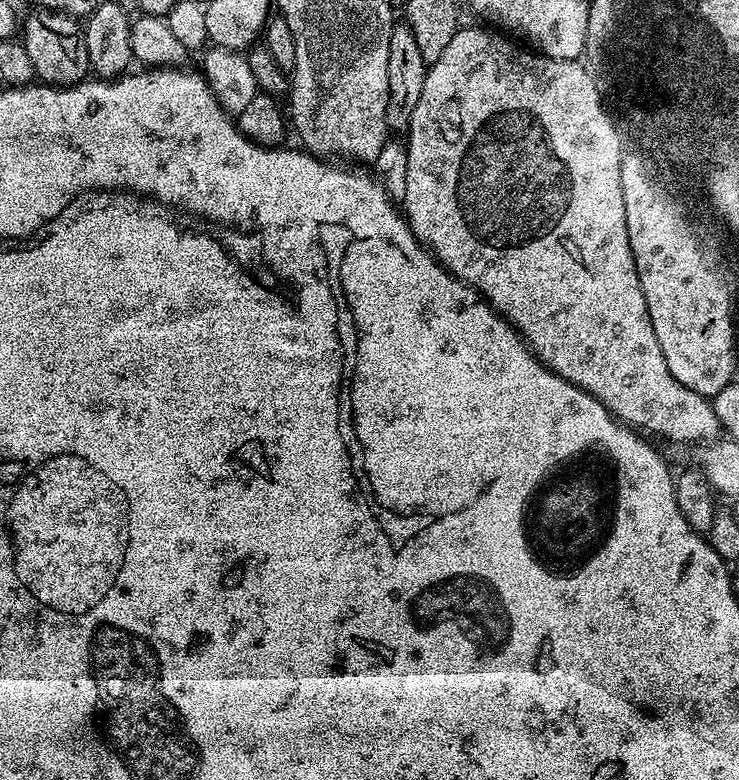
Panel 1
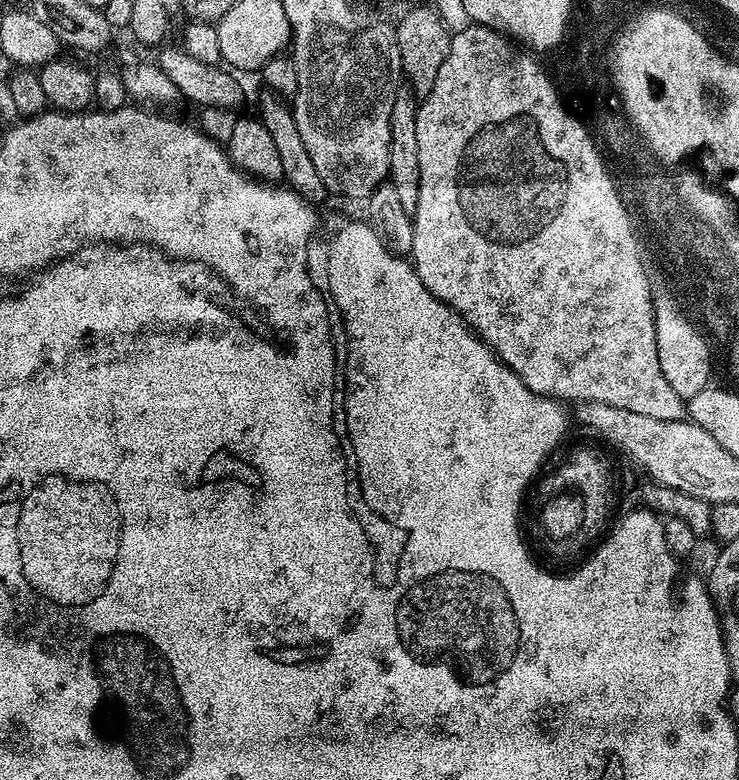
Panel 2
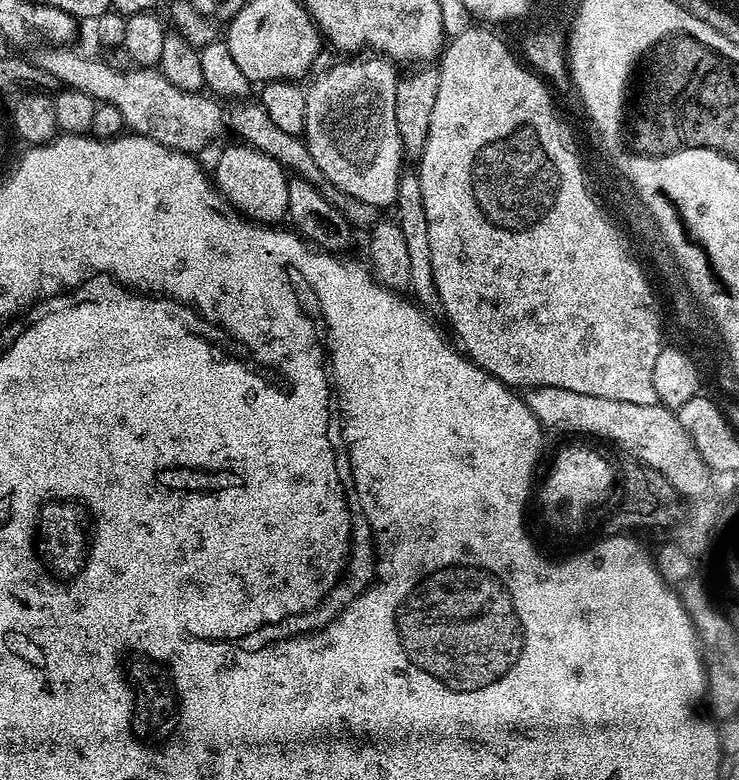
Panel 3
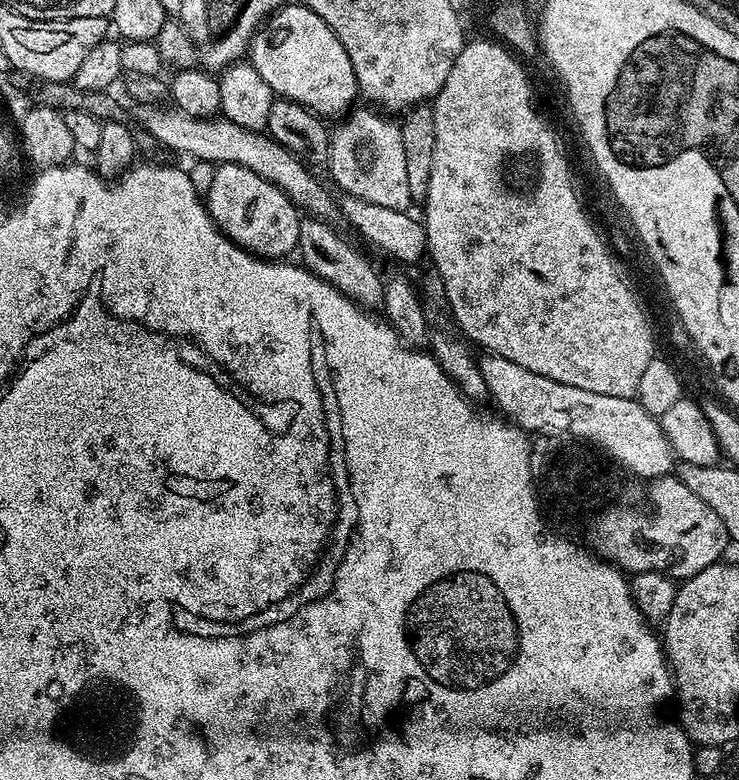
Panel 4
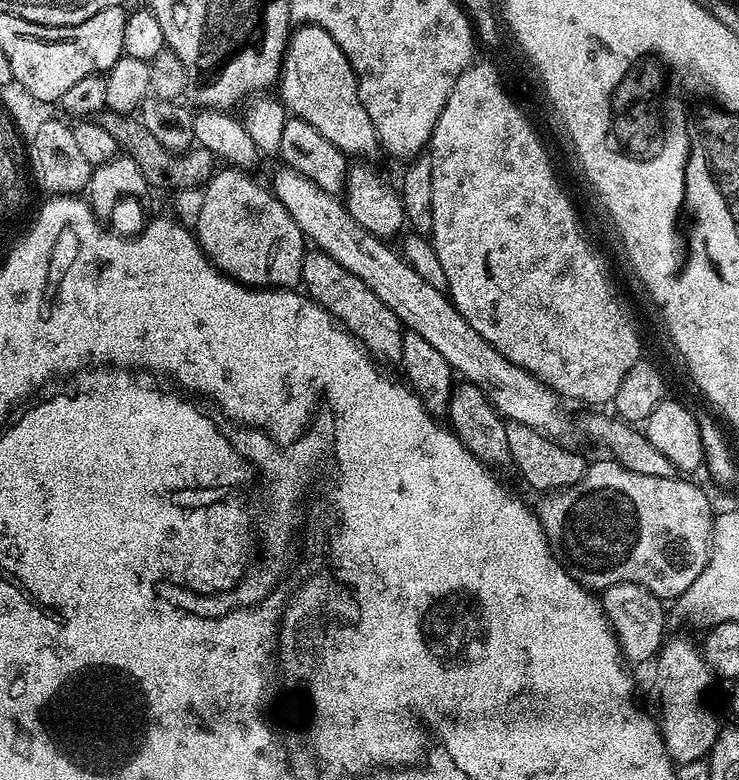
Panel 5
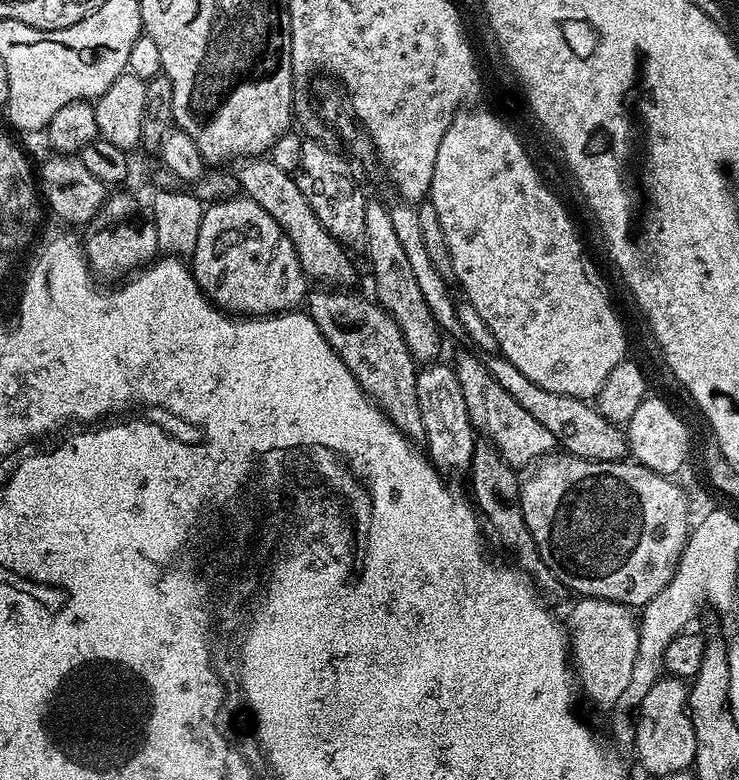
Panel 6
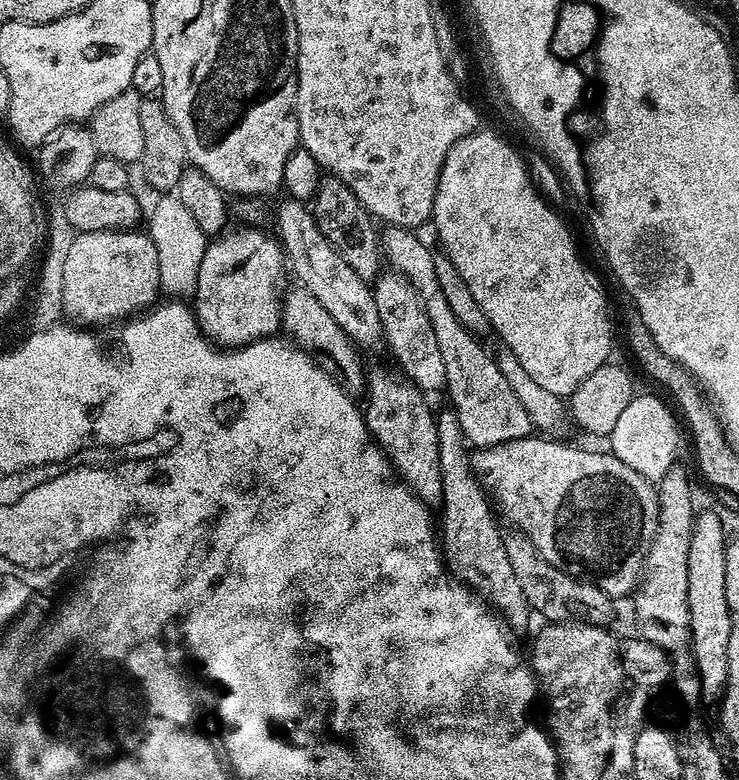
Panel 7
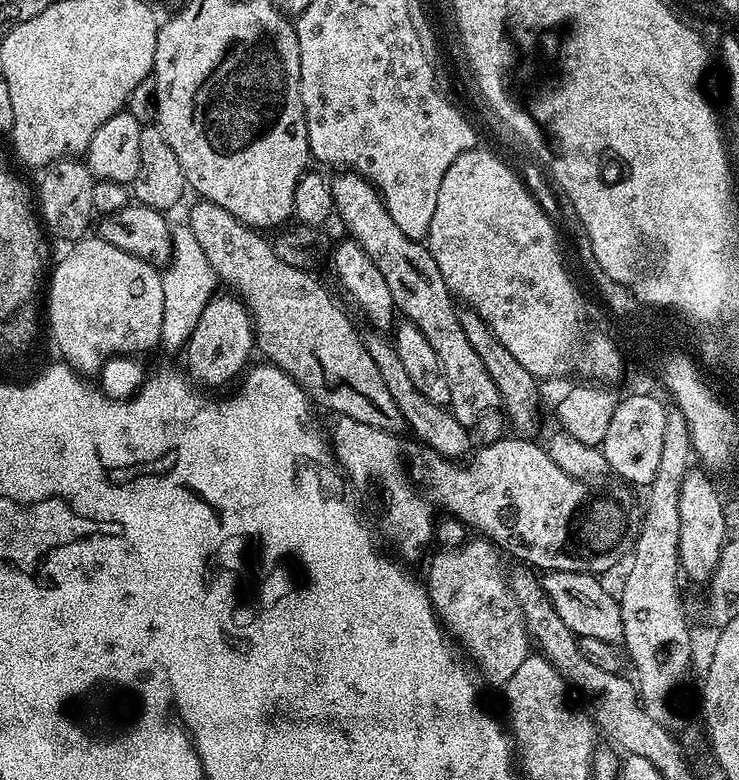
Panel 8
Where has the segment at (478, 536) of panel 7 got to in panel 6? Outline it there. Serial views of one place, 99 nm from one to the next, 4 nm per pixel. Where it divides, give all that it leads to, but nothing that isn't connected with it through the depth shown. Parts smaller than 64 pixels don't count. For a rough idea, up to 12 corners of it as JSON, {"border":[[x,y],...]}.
{"border":[[451,363],[417,371],[427,455],[467,469],[478,438]]}

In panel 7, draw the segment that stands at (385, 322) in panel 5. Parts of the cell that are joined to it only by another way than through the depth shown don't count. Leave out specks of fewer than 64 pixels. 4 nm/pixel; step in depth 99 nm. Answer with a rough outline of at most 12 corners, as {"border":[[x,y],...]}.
{"border":[[399,371],[367,373],[364,422],[426,505],[444,498],[425,393]]}

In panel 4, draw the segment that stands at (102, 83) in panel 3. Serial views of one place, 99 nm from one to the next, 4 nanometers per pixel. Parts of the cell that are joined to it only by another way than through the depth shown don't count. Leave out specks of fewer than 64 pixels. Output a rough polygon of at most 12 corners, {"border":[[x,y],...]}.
{"border":[[144,104],[159,145],[253,170],[297,208],[331,217],[336,202],[271,136],[223,118]]}

